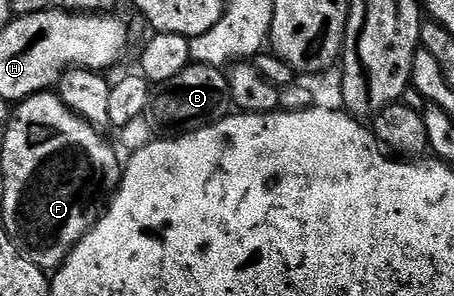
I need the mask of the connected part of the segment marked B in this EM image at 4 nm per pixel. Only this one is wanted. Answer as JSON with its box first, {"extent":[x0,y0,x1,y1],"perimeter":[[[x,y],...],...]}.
{"extent":[145,62,232,138],"perimeter":[[[192,62],[187,68],[180,70],[176,78],[168,78],[168,82],[159,84],[153,89],[145,117],[163,137],[173,138],[186,132],[209,128],[216,121],[231,115],[231,112],[232,101],[226,72],[212,64]]]}

